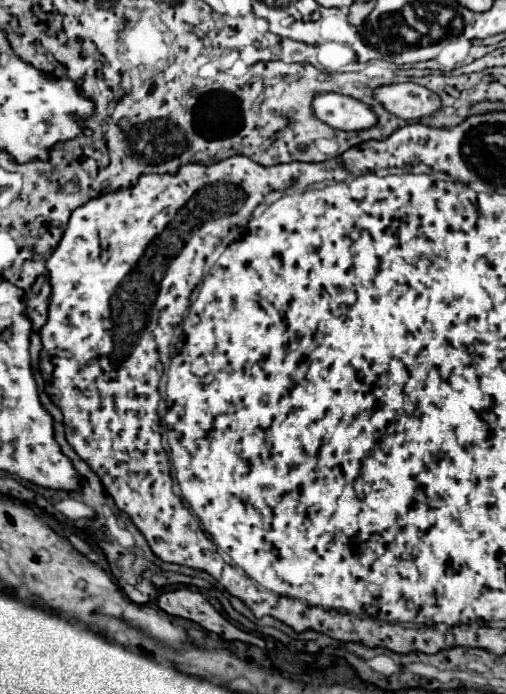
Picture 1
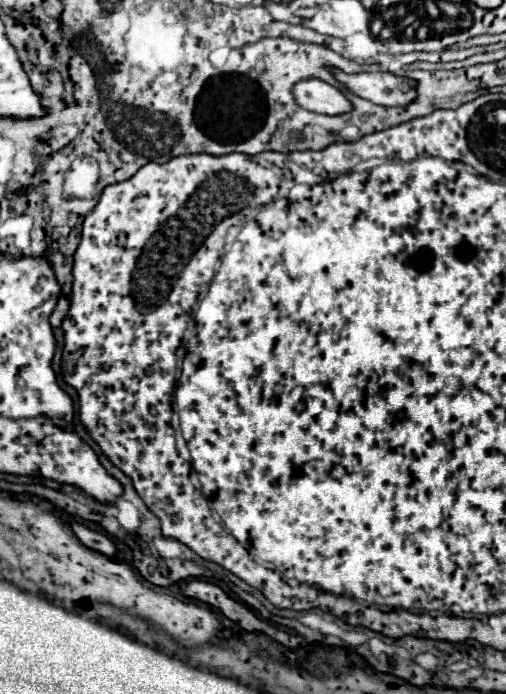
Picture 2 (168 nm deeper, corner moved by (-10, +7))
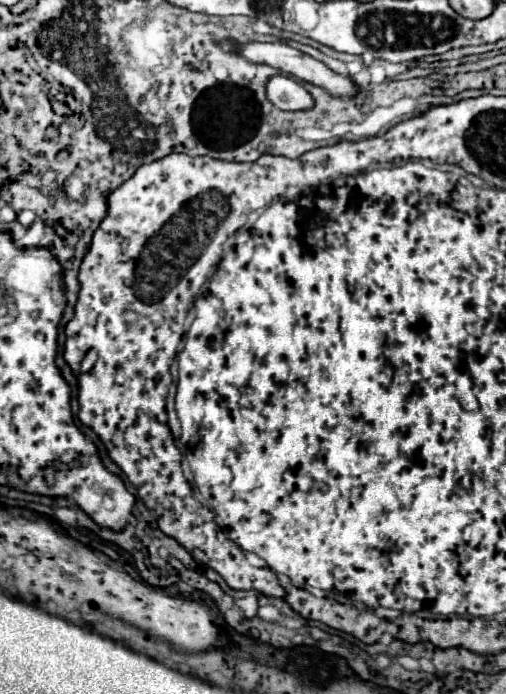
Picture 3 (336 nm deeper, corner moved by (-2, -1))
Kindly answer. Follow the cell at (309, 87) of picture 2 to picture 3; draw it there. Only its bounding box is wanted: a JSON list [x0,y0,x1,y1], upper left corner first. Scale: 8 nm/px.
[266,76,314,110]

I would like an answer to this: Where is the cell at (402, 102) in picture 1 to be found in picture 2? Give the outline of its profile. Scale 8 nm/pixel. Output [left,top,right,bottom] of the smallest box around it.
[328,68,414,106]

